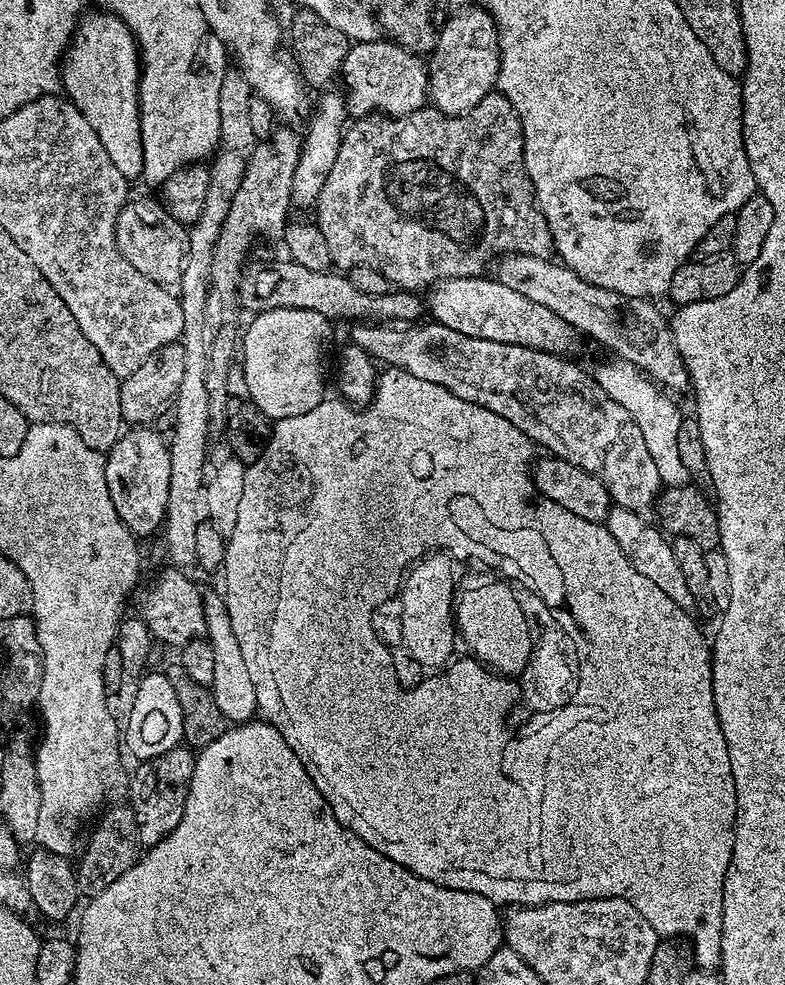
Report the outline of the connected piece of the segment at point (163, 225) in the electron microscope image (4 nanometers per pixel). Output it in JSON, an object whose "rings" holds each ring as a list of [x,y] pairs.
{"rings":[[[129,199],[116,219],[116,245],[138,274],[172,290],[179,285],[190,255],[189,229],[174,219],[159,199],[156,200]]]}

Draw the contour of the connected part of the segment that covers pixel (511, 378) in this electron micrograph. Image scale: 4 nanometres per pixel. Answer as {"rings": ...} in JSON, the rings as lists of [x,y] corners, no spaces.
{"rings":[[[406,320],[356,322],[351,325],[351,343],[366,350],[373,361],[395,368],[405,377],[434,382],[477,408],[494,410],[494,414],[506,418],[506,422],[522,430],[522,434],[526,434],[533,445],[540,447],[541,444],[545,453],[555,456],[557,460],[570,462],[570,466],[586,470],[586,474],[594,474],[594,478],[606,486],[615,507],[641,514],[653,511],[656,497],[662,491],[656,458],[650,450],[646,450],[642,430],[638,430],[626,406],[618,406],[618,402],[611,400],[591,371],[579,368],[572,358],[554,352],[490,342],[486,338],[470,338],[466,334],[458,334],[458,330],[450,330],[450,326],[424,323]]]}

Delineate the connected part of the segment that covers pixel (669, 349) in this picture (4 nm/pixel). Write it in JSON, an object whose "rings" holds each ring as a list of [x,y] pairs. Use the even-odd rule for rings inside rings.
{"rings":[[[507,253],[495,261],[494,278],[518,294],[526,294],[532,302],[554,310],[577,333],[593,336],[604,348],[613,352],[617,361],[632,364],[653,384],[677,394],[689,387],[688,371],[678,354],[672,326],[667,315],[655,308],[653,301],[638,296],[623,296],[597,284],[586,282],[573,268],[563,263],[551,264],[543,256]],[[496,268],[496,272],[495,272]]]}

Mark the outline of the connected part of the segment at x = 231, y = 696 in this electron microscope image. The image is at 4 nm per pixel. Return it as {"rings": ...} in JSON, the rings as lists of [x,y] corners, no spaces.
{"rings":[[[205,595],[204,613],[206,614],[206,639],[210,648],[214,650],[215,659],[214,680],[211,684],[212,697],[218,702],[218,708],[222,710],[225,721],[242,724],[257,715],[256,691],[254,681],[250,679],[250,668],[246,666],[246,657],[238,647],[234,626],[230,626],[230,614],[225,597]]]}

